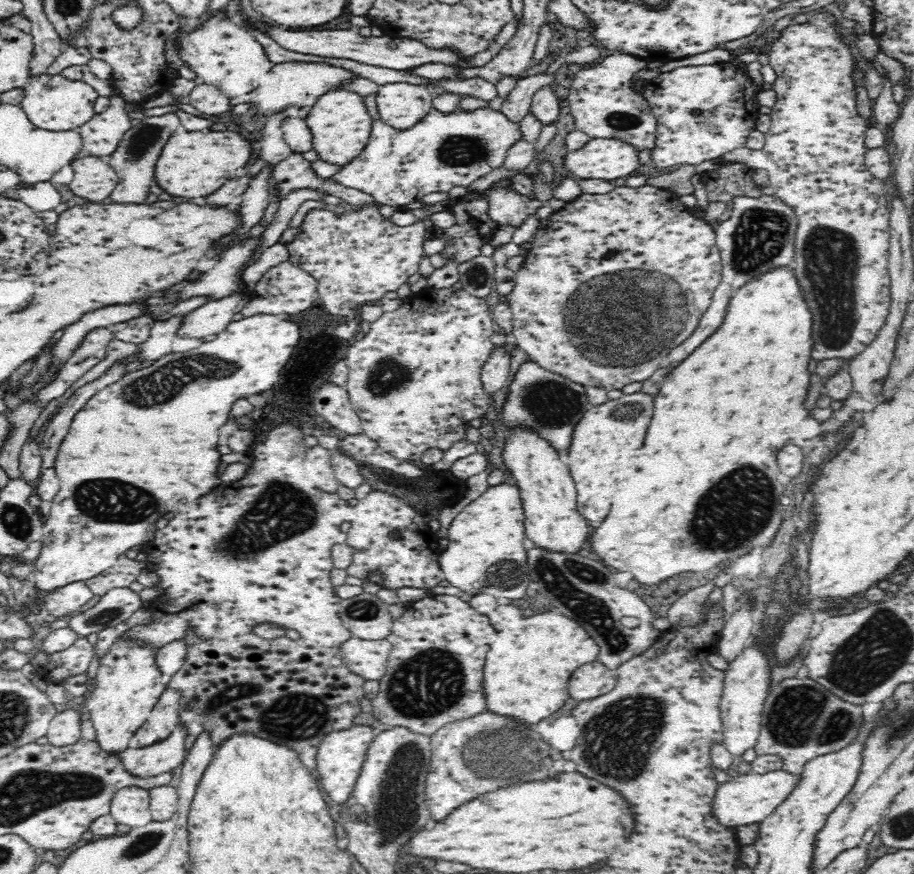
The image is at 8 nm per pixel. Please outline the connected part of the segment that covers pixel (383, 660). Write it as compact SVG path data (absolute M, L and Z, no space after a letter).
M350 637L342 644L342 659L352 672L364 677L366 681L380 681L386 672L391 650L392 644L387 638L364 640Z

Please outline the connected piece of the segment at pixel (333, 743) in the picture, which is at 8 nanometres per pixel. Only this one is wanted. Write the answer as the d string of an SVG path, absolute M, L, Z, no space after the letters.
M355 724L346 730L330 732L320 742L317 750L316 770L320 776L322 790L337 804L344 806L344 803L351 797L351 792L354 790L366 759L368 747L376 733L376 730L368 725Z

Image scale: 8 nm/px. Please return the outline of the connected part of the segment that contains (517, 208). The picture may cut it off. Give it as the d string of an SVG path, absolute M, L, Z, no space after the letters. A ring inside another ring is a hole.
M508 178L500 180L482 192L488 203L488 217L496 225L510 225L518 228L528 216L526 214L528 199L511 184L514 180Z

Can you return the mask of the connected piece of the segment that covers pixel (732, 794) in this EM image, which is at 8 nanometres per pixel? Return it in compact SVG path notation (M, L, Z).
M784 769L766 774L735 774L729 781L718 784L712 802L712 813L716 815L718 822L726 827L748 826L752 822L760 822L768 818L776 807L788 798L788 794L798 786L798 782L800 775L788 773Z

